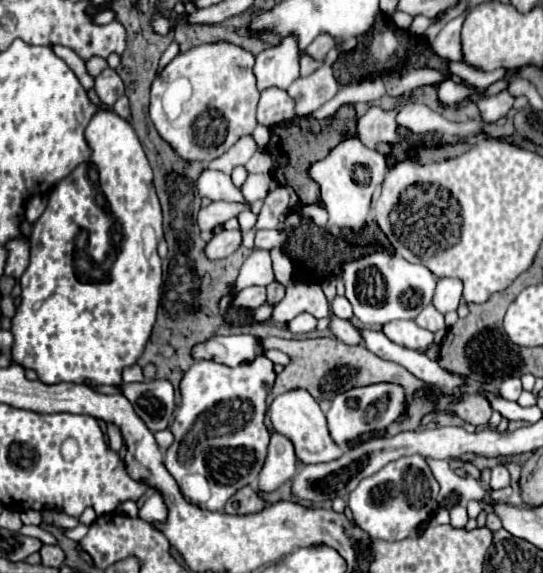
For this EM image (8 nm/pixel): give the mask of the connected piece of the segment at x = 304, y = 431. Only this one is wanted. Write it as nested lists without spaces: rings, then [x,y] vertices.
[[[298,388],[298,390],[288,390],[288,392],[280,394],[270,404],[270,420],[272,420],[272,426],[276,428],[276,432],[290,438],[298,460],[302,460],[304,464],[330,462],[330,460],[336,460],[342,454],[342,450],[330,438],[324,412],[320,410],[318,402],[310,396],[308,390]]]

